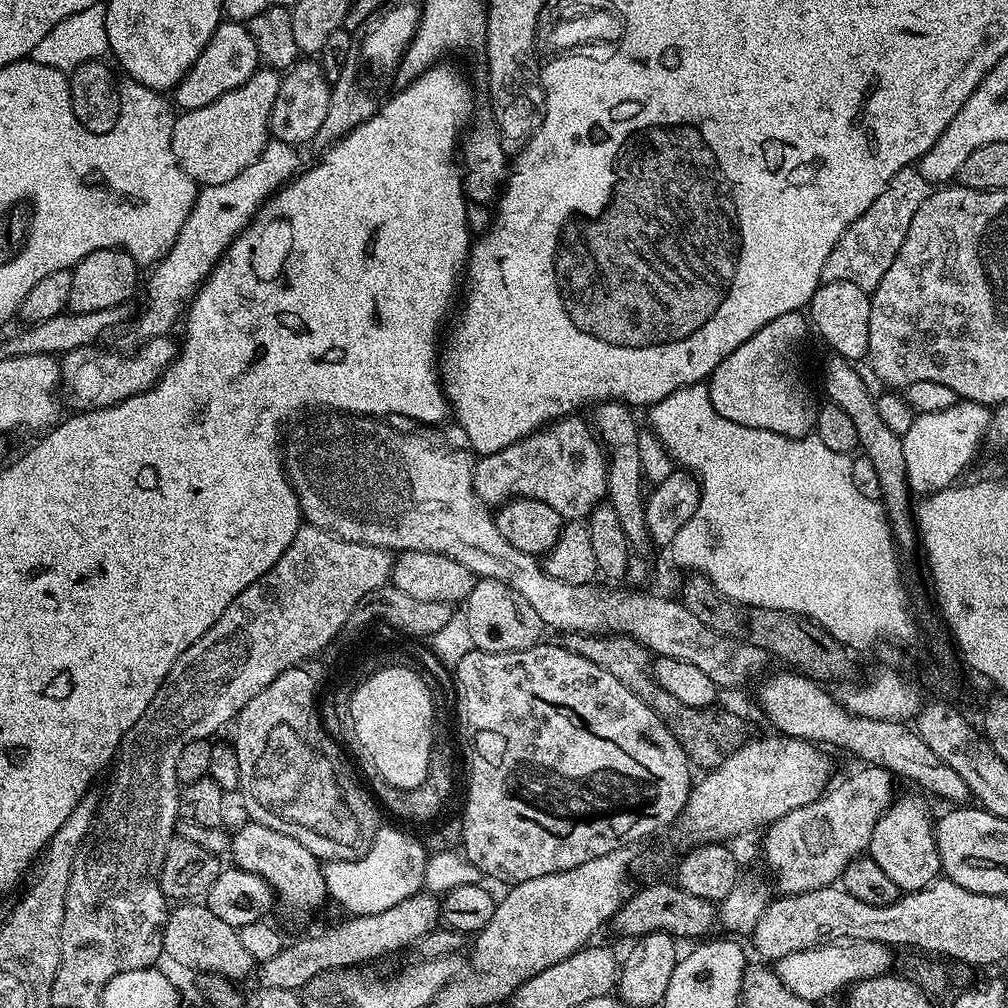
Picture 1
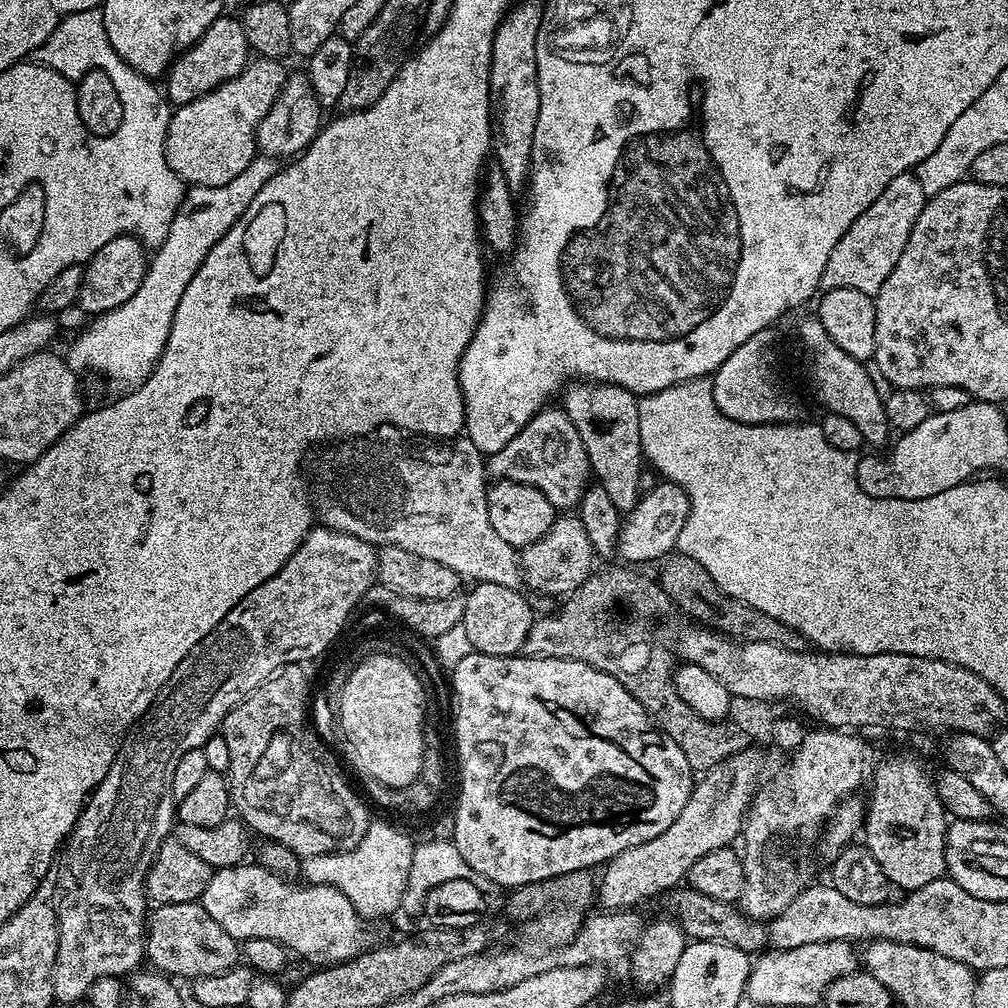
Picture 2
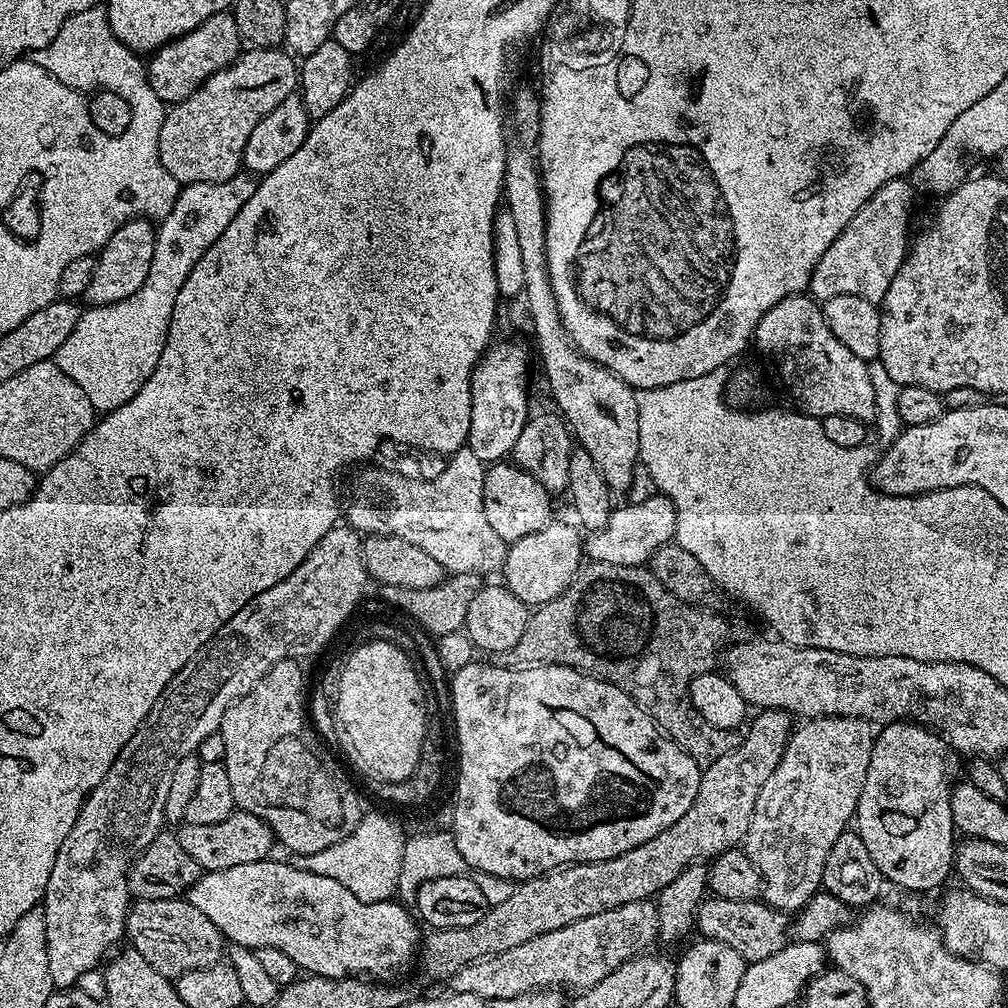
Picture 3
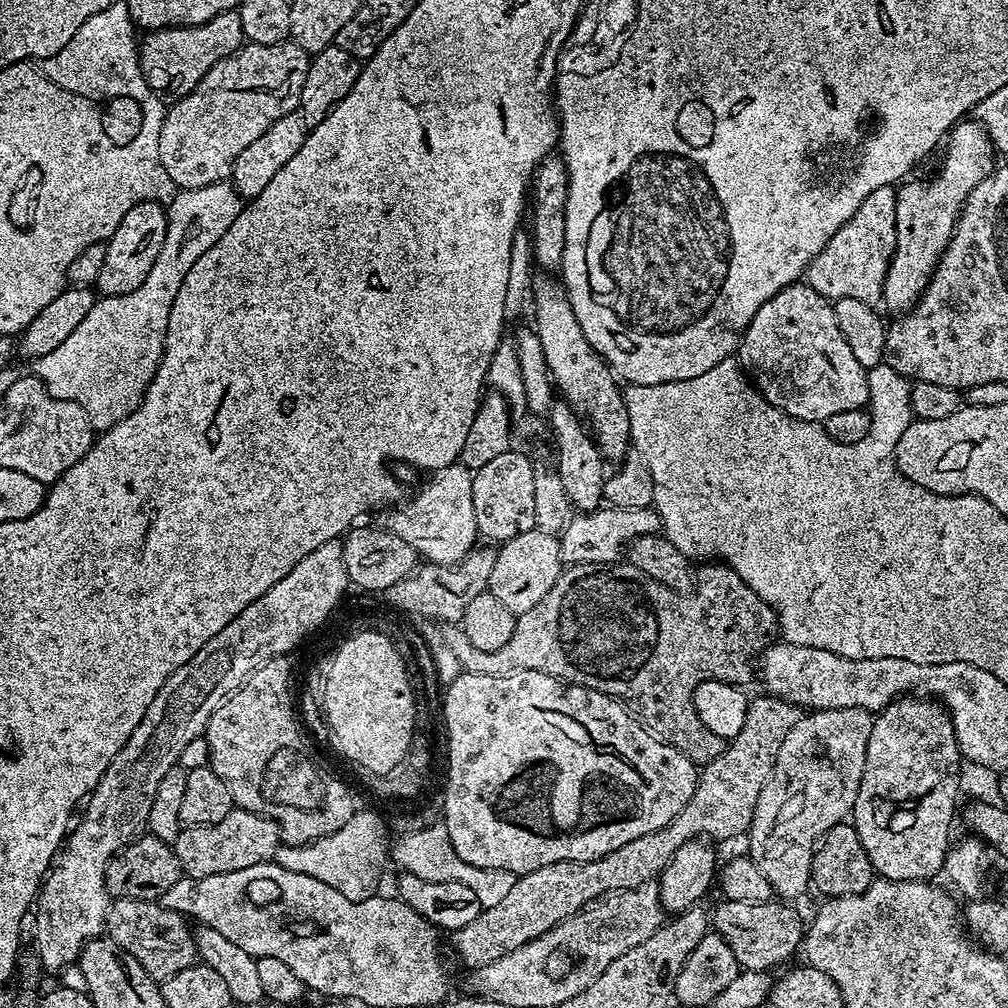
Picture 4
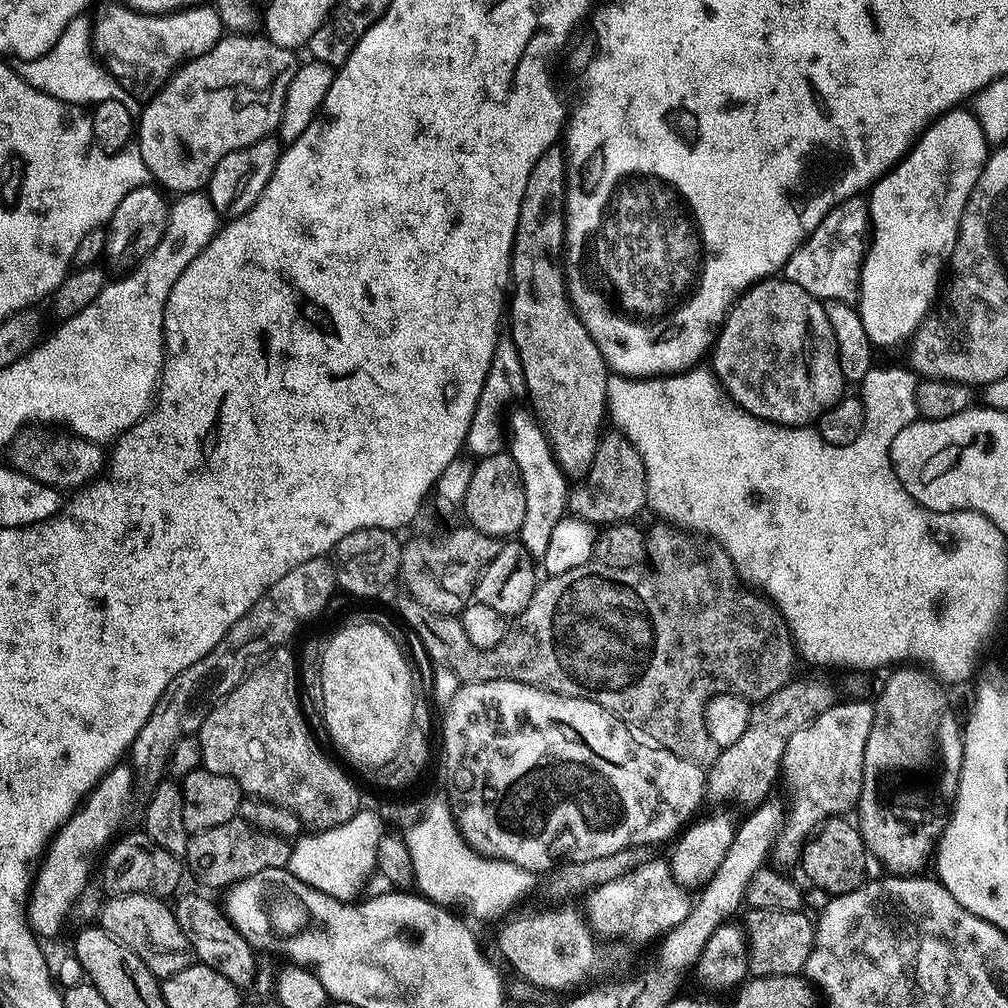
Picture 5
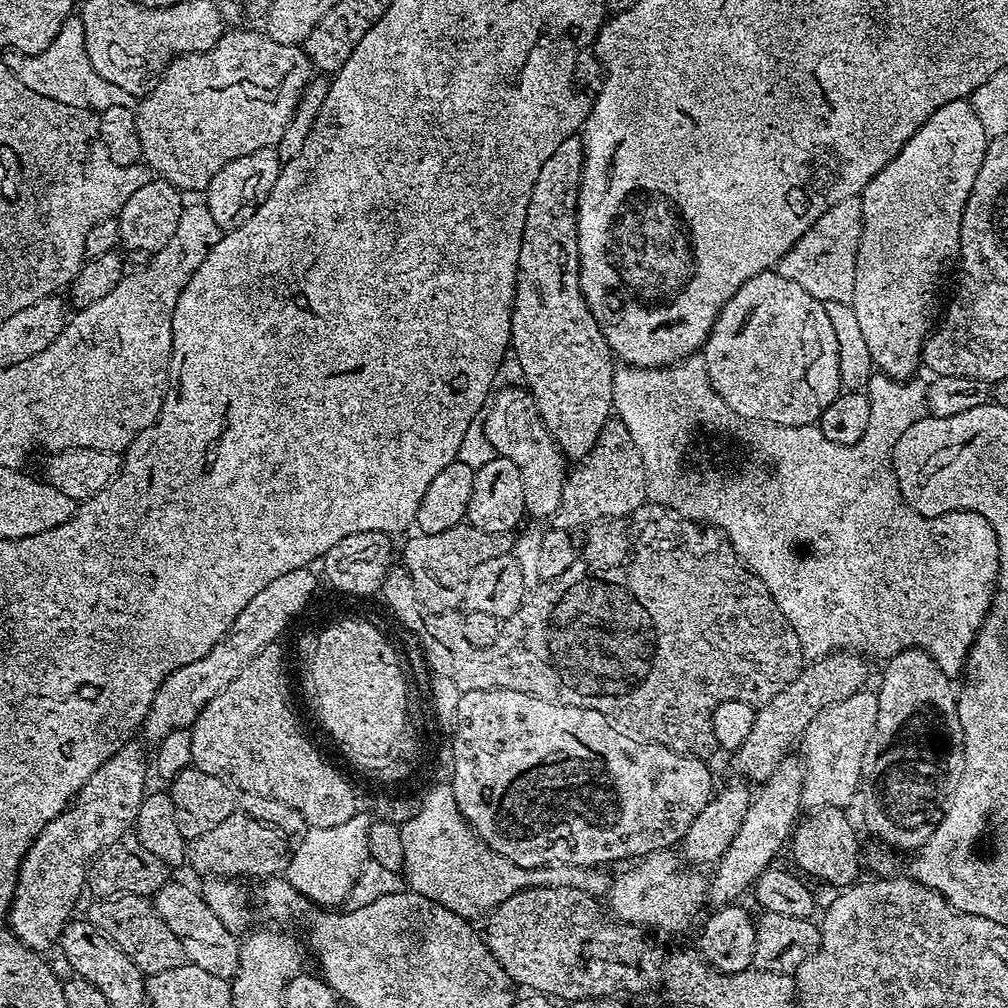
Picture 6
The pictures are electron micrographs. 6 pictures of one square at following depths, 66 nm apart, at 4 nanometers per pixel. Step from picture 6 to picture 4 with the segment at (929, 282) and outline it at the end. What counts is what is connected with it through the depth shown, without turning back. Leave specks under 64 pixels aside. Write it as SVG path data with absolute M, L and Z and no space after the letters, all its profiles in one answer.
M965 118L949 130L946 139L942 144L942 153L944 157L940 160L940 169L936 176L929 180L912 180L901 183L896 191L896 249L892 254L892 261L888 264L886 276L884 278L884 293L882 295L882 304L892 311L892 314L903 314L920 299L924 288L929 280L932 279L932 271L936 268L940 255L944 253L944 248L952 236L953 229L956 228L956 219L960 216L960 209L964 207L964 202L970 190L982 182L994 171L992 156L994 149L992 140L985 134L973 119Z

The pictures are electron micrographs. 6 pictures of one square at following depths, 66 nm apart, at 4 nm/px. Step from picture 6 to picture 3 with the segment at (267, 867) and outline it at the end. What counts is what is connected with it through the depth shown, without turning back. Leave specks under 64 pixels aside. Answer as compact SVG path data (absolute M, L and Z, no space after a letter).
M234 811L230 818L214 822L214 826L181 823L174 835L182 850L186 850L204 872L230 870L230 866L246 866L246 862L266 860L273 855L274 837L270 826L249 812Z

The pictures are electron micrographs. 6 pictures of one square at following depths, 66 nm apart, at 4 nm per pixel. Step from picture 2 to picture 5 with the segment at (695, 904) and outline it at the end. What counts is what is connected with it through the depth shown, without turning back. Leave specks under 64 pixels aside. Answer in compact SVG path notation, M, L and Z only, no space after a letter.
M753 908L742 923L742 931L748 945L748 962L752 976L795 976L804 972L804 964L811 958L812 946L816 942L816 929L813 921L804 917L803 911L787 912L786 910L762 910Z

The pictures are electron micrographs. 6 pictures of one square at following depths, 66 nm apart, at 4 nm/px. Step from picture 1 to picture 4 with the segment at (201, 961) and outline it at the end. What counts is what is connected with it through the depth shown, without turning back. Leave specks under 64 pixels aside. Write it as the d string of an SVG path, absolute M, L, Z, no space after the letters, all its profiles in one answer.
M124 898L115 905L114 924L115 920L114 939L127 952L134 954L134 958L138 958L138 962L142 962L142 966L151 976L167 978L197 963L198 940L194 935L194 928L192 932L192 924L184 914L166 909L155 900Z

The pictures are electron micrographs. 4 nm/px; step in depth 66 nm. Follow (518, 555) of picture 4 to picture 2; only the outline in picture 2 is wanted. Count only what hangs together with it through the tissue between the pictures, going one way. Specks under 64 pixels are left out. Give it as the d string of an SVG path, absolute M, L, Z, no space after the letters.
M560 514L556 521L530 546L519 553L520 570L525 585L529 584L536 592L544 596L560 596L571 594L594 571L594 553L590 546L590 534L586 534L579 515Z

